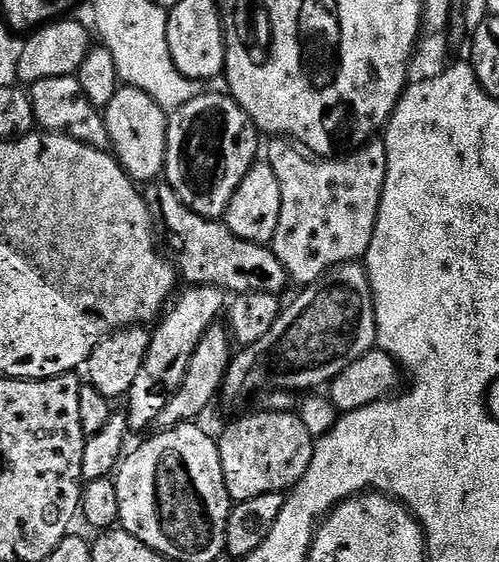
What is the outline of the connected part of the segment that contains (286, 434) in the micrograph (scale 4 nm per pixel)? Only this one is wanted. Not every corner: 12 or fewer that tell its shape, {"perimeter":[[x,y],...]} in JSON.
{"perimeter":[[256,411],[218,444],[233,502],[287,494],[314,438],[296,413]]}

